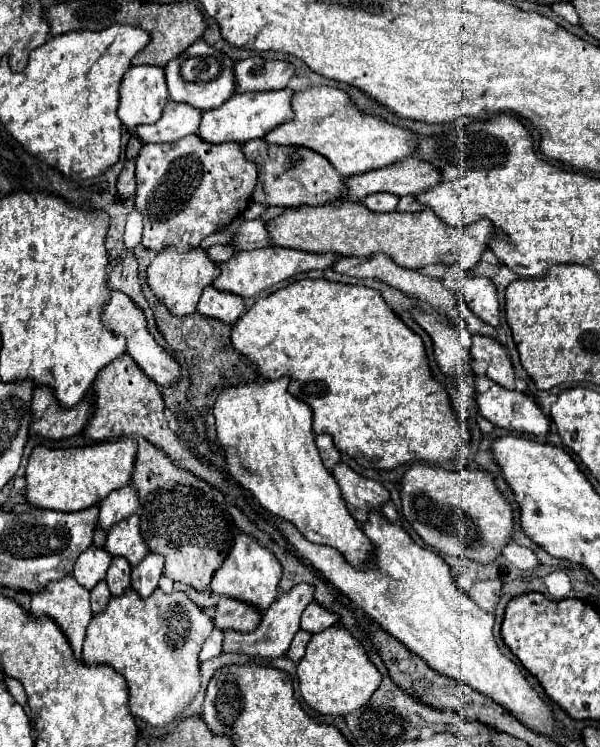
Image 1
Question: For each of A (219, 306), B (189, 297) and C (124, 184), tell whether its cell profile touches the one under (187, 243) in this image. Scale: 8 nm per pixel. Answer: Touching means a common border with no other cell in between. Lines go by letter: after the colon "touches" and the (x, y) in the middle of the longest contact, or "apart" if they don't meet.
A: apart
B: touches (177, 249)
C: touches (135, 181)

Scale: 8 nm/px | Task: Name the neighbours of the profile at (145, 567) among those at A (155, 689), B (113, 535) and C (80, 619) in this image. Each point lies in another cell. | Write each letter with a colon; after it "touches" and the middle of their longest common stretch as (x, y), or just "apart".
A: touches (139, 594)
B: touches (141, 561)
C: apart

